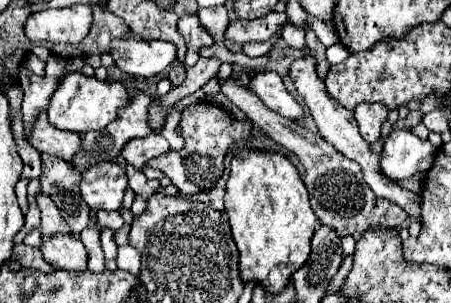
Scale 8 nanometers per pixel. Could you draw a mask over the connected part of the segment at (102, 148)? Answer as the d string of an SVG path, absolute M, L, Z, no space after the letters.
M135 91L133 95L129 95L129 101L125 107L121 107L117 111L117 119L113 123L107 125L105 131L91 131L81 135L83 139L83 151L79 151L79 155L73 159L73 165L83 173L87 167L101 163L101 161L111 161L115 157L119 157L123 145L135 137L147 137L155 132L149 127L149 105L151 105L151 97L145 91Z

